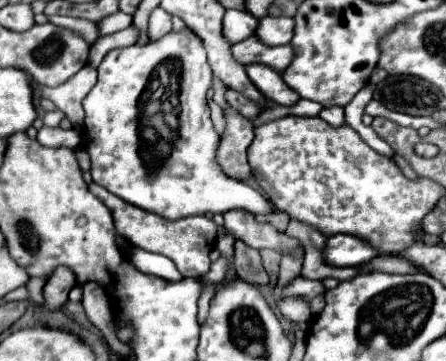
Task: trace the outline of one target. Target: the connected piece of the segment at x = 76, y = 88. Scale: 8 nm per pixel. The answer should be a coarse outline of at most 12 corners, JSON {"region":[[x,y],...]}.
{"region":[[86,66],[58,88],[38,86],[66,114],[84,128],[82,98],[96,84],[96,70]]}

